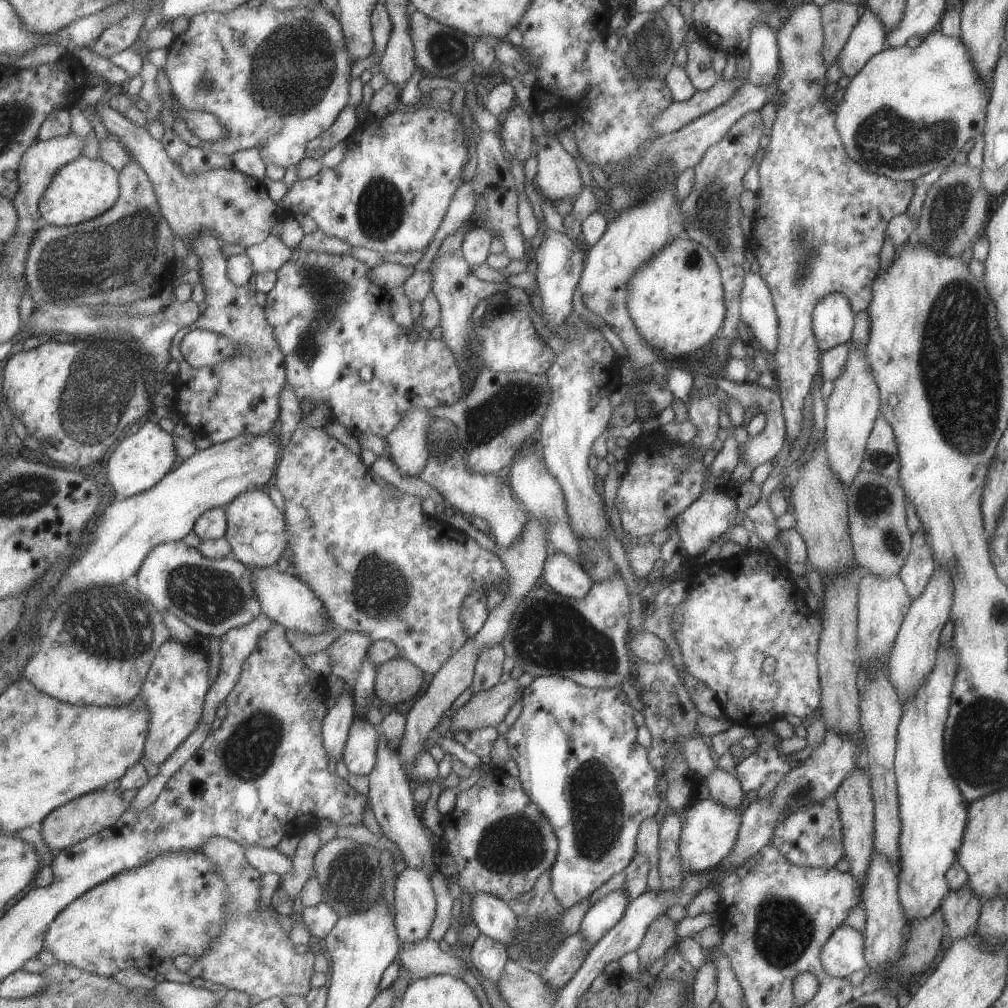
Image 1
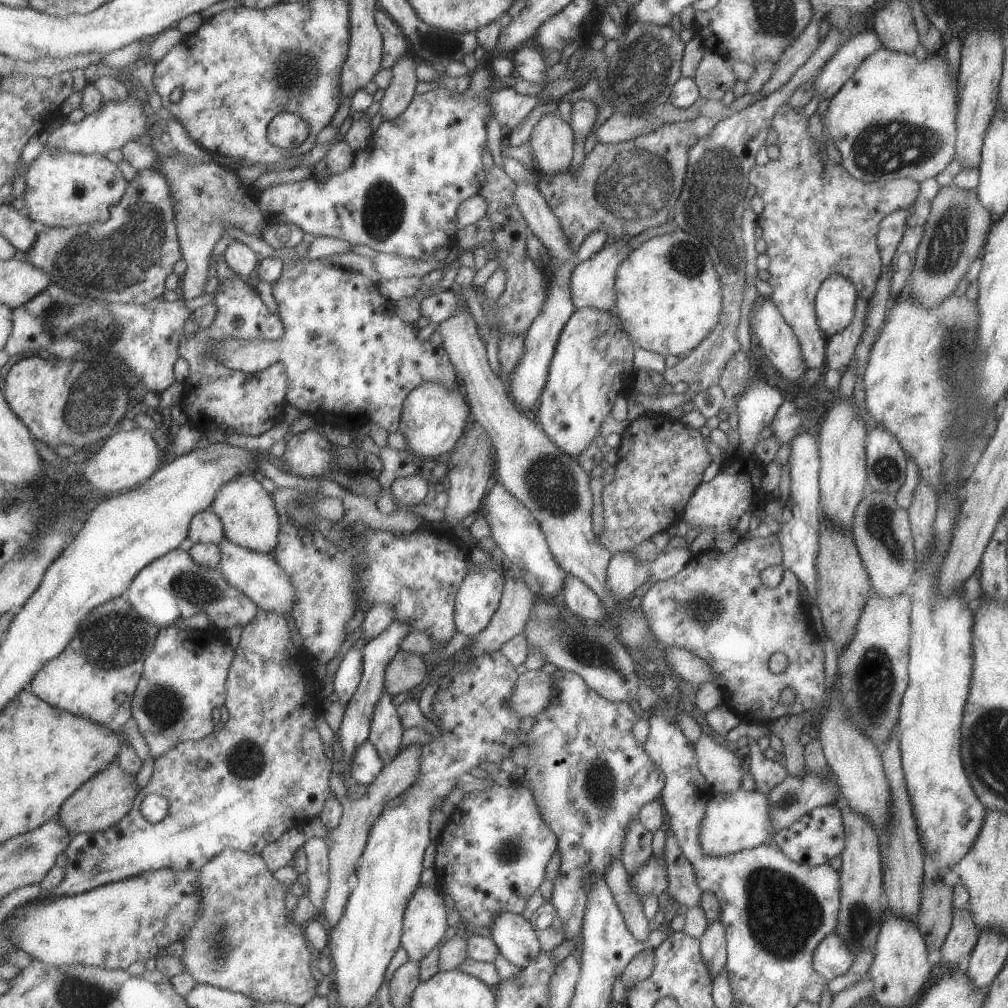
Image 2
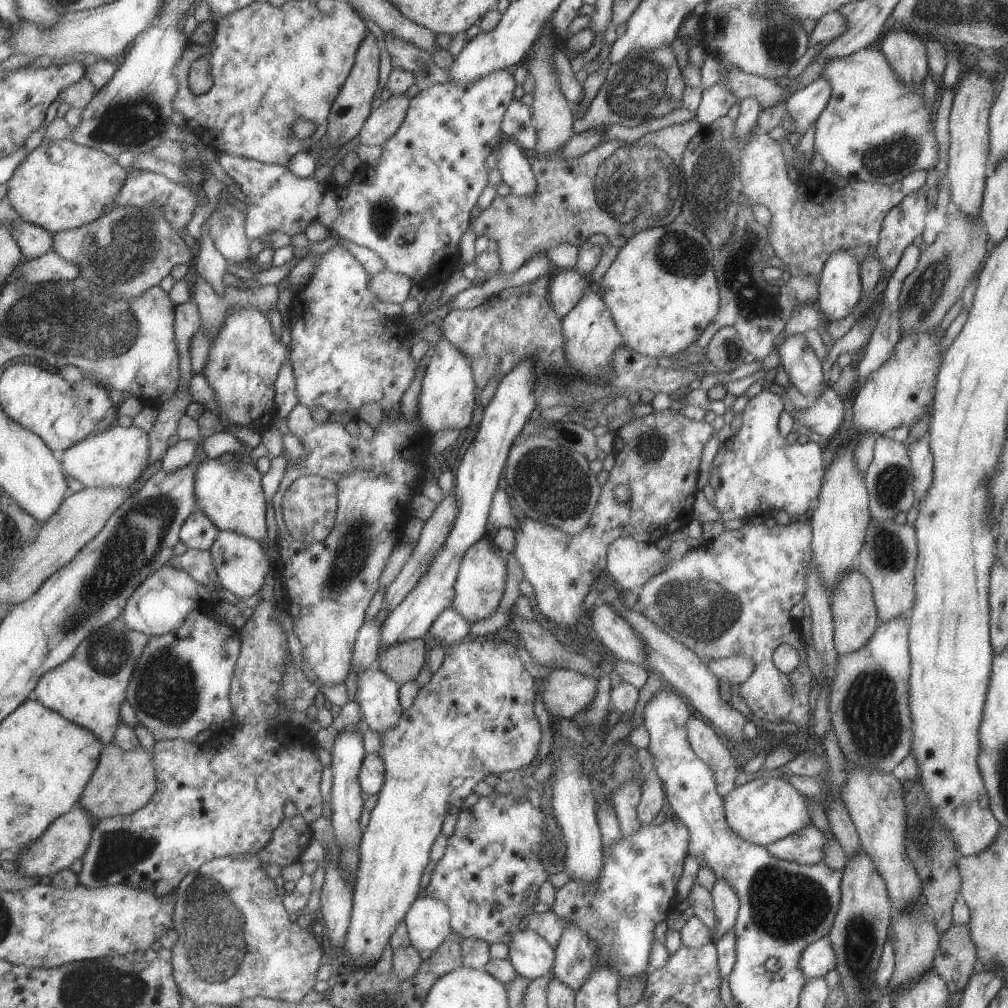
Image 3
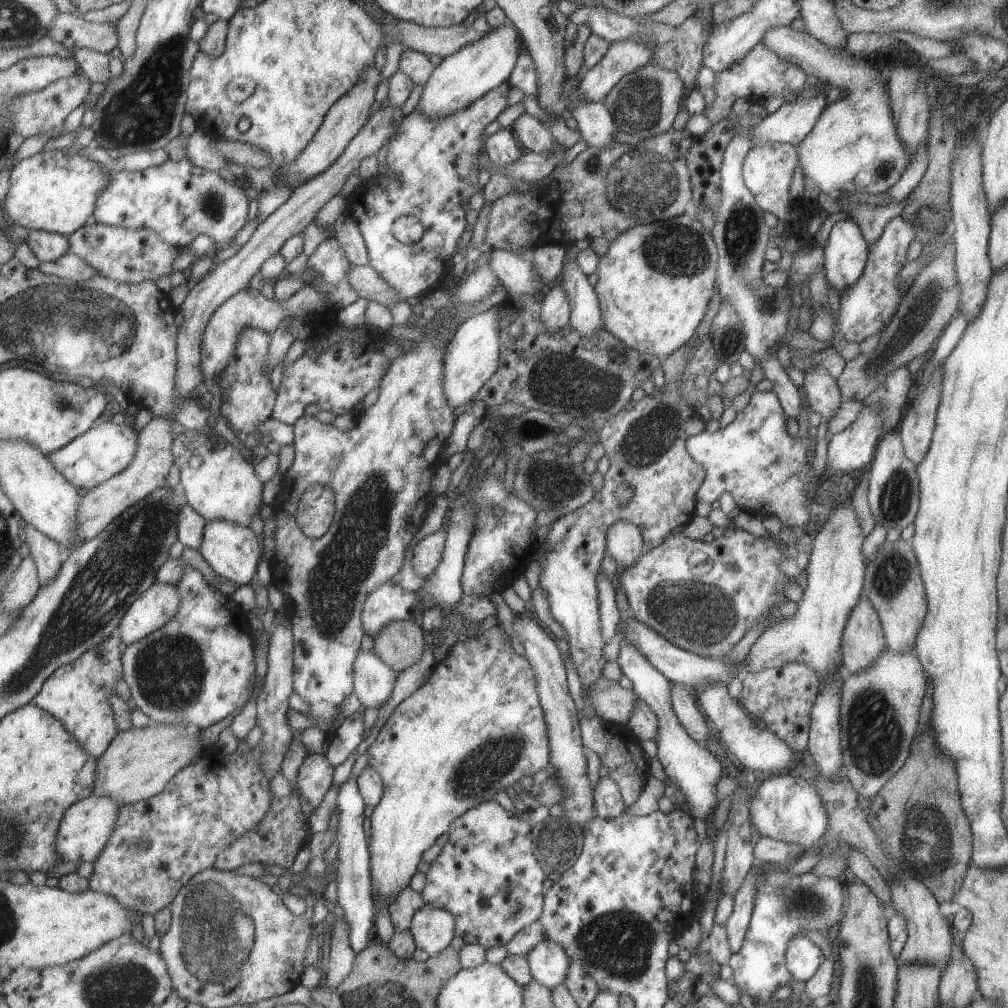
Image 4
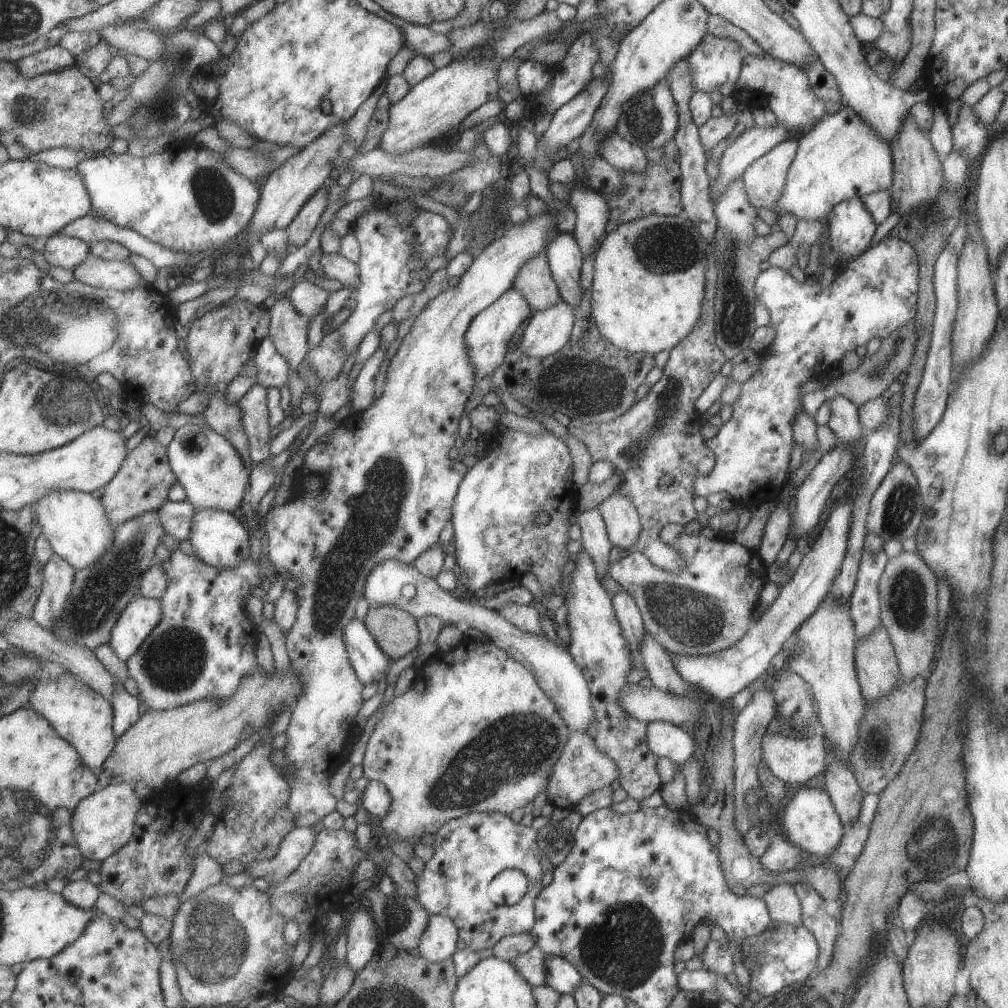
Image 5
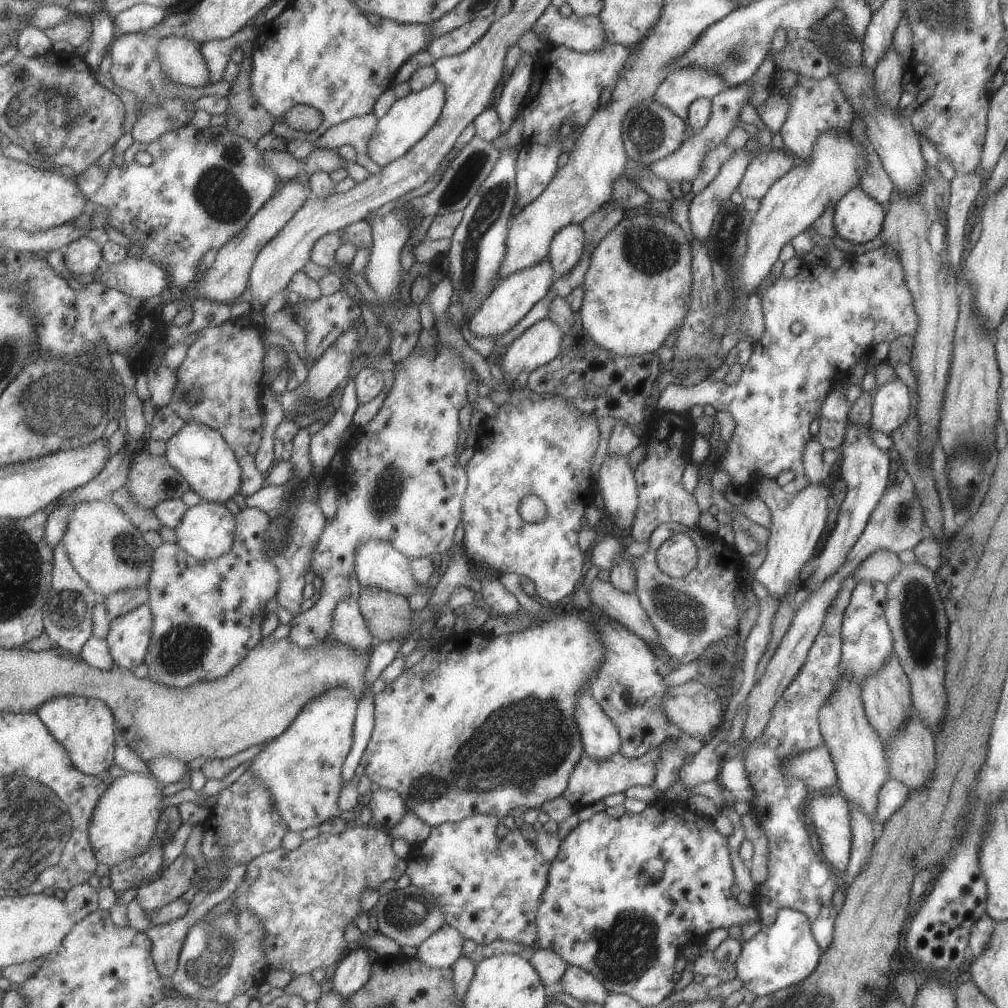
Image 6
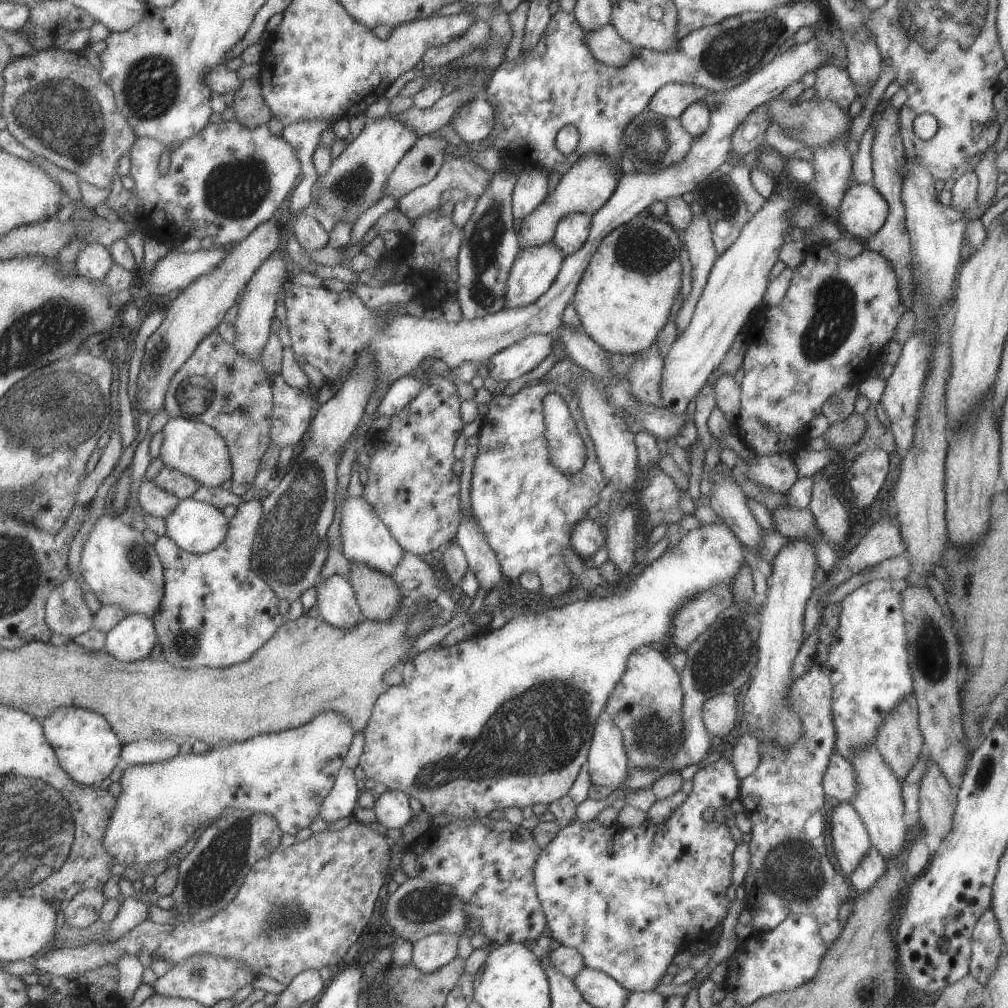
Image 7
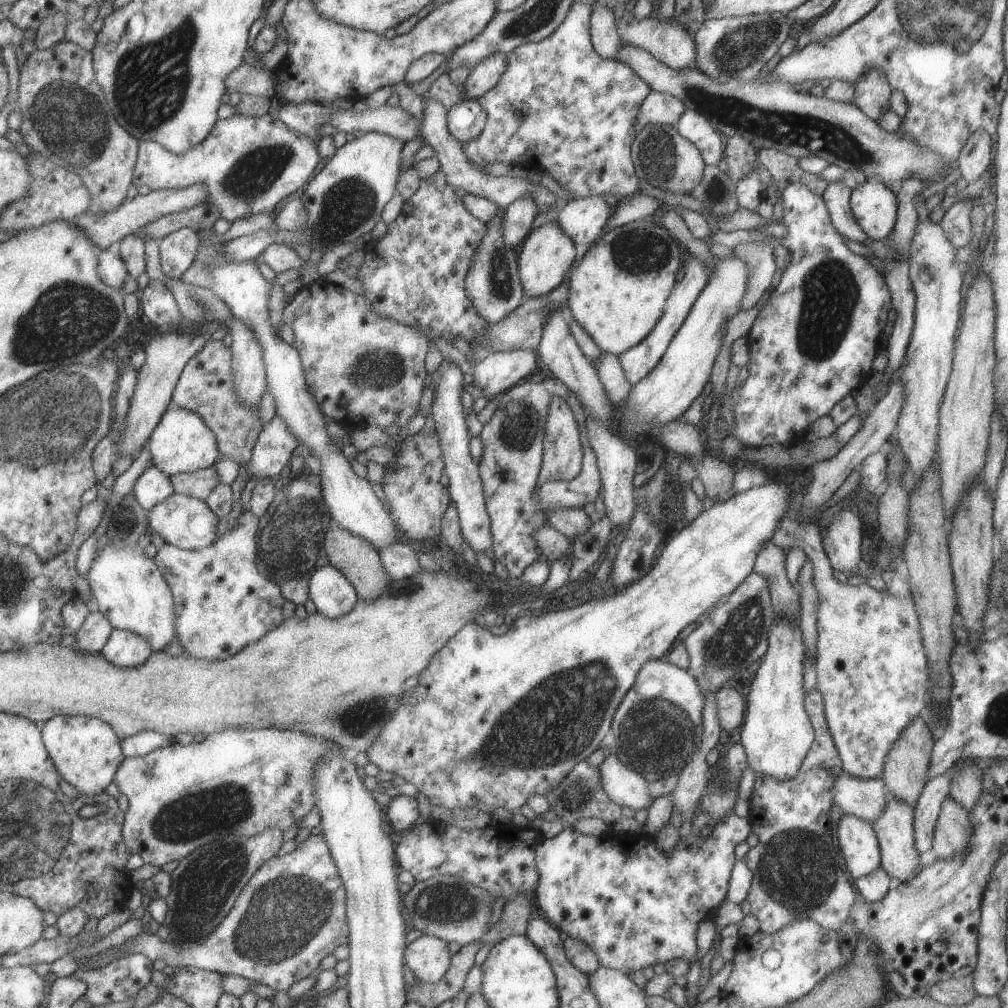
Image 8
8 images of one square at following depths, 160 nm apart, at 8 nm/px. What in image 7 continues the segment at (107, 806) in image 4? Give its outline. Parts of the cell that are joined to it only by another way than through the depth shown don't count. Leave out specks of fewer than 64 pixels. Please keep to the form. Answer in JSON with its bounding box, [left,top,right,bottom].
[104,711,353,868]

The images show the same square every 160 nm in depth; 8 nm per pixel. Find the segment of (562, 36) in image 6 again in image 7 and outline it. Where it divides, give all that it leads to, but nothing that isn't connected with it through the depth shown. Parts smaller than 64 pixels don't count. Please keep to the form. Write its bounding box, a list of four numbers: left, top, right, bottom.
[582,23,637,66]

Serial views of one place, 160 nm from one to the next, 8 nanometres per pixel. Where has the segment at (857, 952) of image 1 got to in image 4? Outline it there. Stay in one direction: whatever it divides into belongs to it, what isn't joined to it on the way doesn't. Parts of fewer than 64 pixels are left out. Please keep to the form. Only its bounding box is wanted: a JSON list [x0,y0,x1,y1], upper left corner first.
[784,934,824,984]

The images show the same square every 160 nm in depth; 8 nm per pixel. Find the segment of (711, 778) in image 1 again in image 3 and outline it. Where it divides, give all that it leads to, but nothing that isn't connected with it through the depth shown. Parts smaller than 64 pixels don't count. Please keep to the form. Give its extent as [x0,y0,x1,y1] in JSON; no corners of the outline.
[686,717,739,797]

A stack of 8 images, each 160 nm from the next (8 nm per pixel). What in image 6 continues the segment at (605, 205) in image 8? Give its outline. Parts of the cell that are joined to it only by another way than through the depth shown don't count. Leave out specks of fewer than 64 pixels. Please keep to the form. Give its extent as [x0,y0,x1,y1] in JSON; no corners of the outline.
[548,224,584,276]

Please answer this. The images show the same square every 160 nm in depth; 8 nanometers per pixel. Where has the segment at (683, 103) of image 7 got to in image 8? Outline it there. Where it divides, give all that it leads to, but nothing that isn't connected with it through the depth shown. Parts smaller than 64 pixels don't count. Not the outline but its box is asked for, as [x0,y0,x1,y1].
[636,91,685,130]

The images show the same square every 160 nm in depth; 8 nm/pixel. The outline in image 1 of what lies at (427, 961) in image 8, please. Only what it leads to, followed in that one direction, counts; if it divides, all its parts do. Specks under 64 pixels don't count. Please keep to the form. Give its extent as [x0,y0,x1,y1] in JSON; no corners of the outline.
[391,866,437,944]

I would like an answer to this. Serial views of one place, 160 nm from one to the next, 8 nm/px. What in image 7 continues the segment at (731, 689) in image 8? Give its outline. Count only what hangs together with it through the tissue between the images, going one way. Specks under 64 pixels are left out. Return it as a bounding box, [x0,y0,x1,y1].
[700,693,737,742]

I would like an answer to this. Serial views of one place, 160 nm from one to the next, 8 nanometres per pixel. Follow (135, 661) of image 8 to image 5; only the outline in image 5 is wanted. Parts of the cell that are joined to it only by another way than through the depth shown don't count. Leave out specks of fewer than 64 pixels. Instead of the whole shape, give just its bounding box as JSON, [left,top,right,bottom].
[110,597,162,662]

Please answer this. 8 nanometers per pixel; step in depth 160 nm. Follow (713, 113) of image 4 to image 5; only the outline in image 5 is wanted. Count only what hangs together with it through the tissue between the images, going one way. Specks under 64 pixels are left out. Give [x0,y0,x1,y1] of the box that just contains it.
[733,53,843,134]

